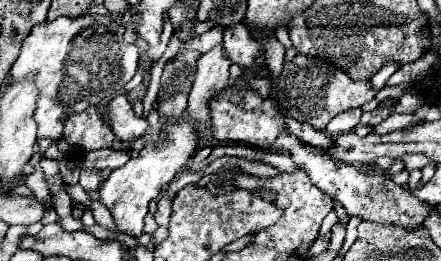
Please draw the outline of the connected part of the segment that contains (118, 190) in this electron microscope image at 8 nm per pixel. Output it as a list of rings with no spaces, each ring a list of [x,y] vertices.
[[[176,119],[176,123],[168,121],[160,129],[160,137],[158,137],[156,145],[148,143],[138,153],[138,157],[130,159],[124,167],[112,171],[112,175],[100,189],[100,195],[102,195],[100,201],[110,209],[112,217],[118,225],[118,231],[126,231],[128,235],[142,233],[144,215],[148,213],[148,203],[152,201],[152,197],[158,195],[160,187],[166,185],[168,181],[172,181],[176,171],[180,171],[186,165],[186,161],[198,149],[198,143],[200,143],[198,131],[194,129],[194,125],[190,121],[186,121],[186,119]]]

